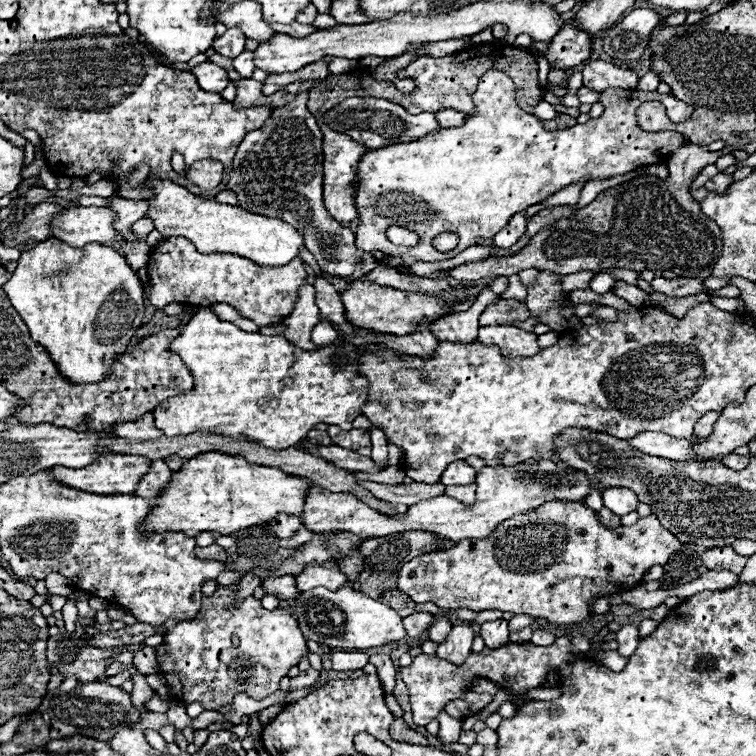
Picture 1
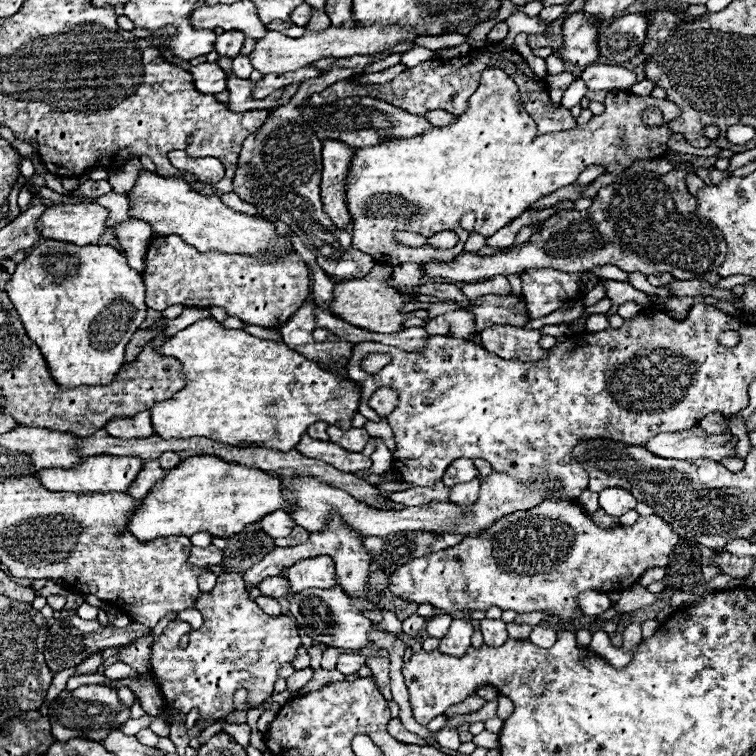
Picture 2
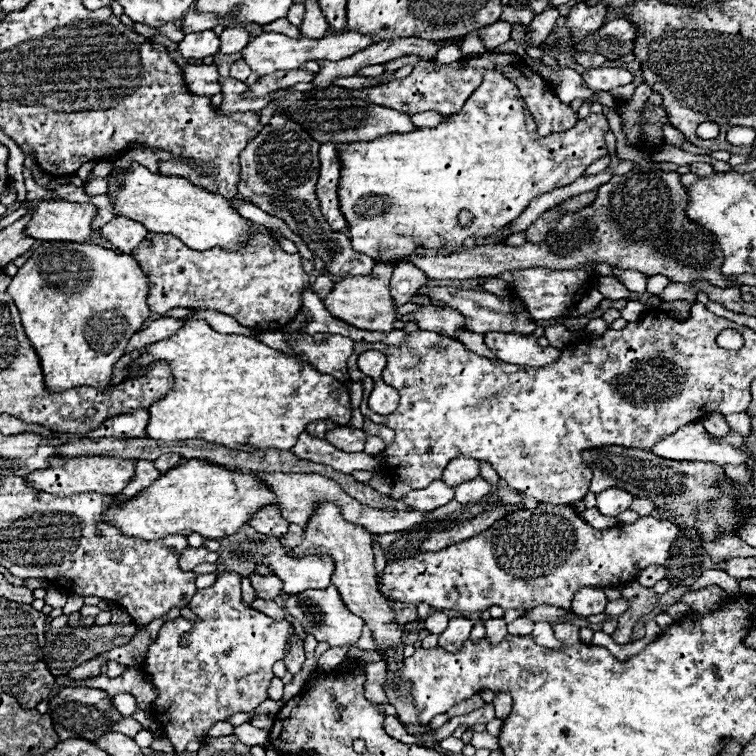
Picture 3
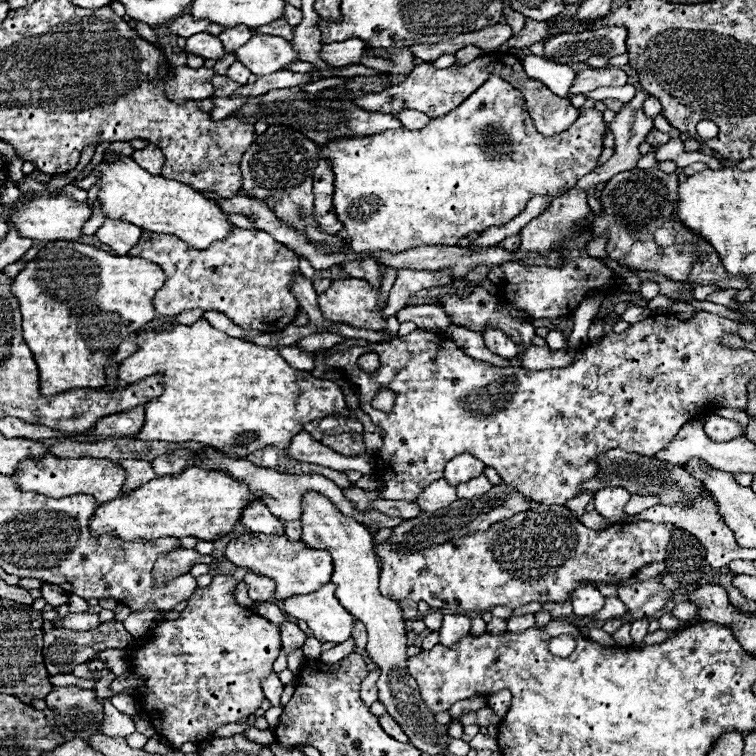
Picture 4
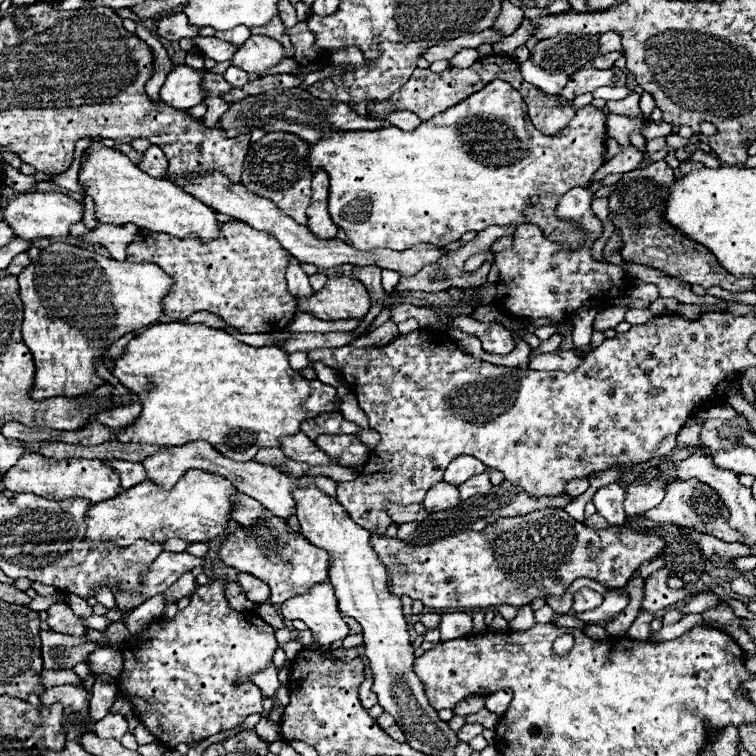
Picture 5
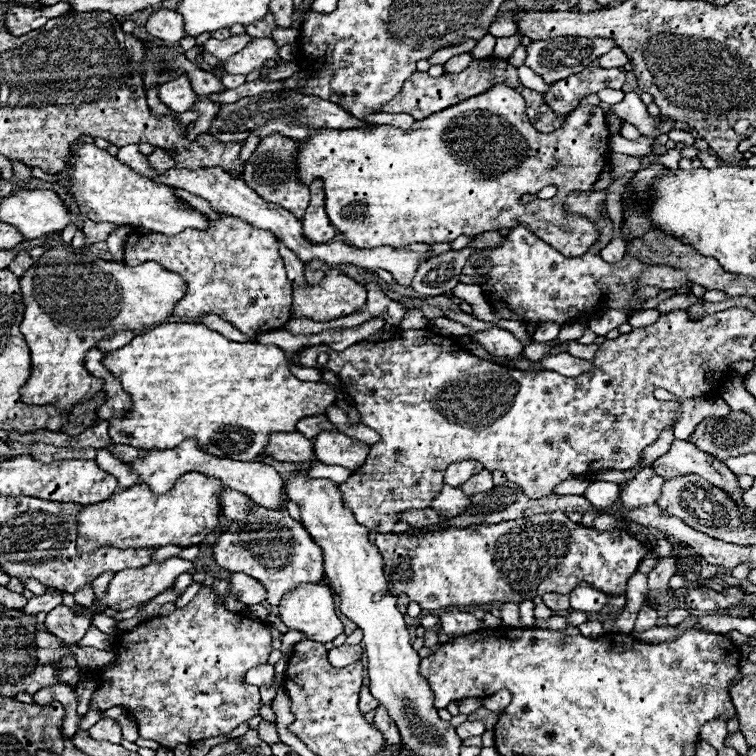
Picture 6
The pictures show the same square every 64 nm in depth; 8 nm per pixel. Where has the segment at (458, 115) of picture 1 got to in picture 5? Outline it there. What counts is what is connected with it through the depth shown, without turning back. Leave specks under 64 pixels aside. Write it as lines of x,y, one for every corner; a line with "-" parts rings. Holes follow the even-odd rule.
402,110
402,112
392,112
392,114
386,114
382,118
388,118
388,122
392,122
394,126
402,128
402,130
414,130
416,126
422,124
422,120
418,118
418,114
414,112
408,112
408,110

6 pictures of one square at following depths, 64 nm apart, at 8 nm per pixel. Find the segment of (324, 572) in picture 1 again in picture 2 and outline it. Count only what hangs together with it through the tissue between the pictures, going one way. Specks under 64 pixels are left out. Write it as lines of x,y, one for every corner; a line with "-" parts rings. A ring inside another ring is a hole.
330,556
298,560
294,566
286,568
282,576
288,578
292,594
308,590
308,588
334,588
336,586
336,570

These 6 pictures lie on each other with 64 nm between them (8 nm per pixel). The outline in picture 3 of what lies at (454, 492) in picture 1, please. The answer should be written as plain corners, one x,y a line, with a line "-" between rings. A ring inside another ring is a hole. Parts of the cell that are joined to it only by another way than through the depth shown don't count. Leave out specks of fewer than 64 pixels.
474,478
470,482
462,482
456,486
456,500
460,504
474,504
478,502
482,496
486,496
490,490
490,484
484,478

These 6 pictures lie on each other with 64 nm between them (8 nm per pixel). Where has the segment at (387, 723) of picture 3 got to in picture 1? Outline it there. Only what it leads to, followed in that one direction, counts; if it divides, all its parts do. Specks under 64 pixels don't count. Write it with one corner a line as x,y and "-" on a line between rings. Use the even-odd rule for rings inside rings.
396,718
396,720
394,720
394,724
390,726
390,736
392,736
394,740
398,740
398,742
424,744
424,746
428,746
428,738
422,736
420,732
416,732
416,730
408,728
406,722
404,722
404,718

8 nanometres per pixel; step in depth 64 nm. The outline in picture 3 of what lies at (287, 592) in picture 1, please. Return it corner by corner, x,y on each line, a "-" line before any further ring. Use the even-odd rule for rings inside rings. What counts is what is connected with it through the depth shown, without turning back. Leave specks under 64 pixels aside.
250,576
250,580
252,580
252,586
254,586
258,598
274,600
274,598
278,598
280,592
282,592
282,580
276,578
276,576
268,576
268,578

